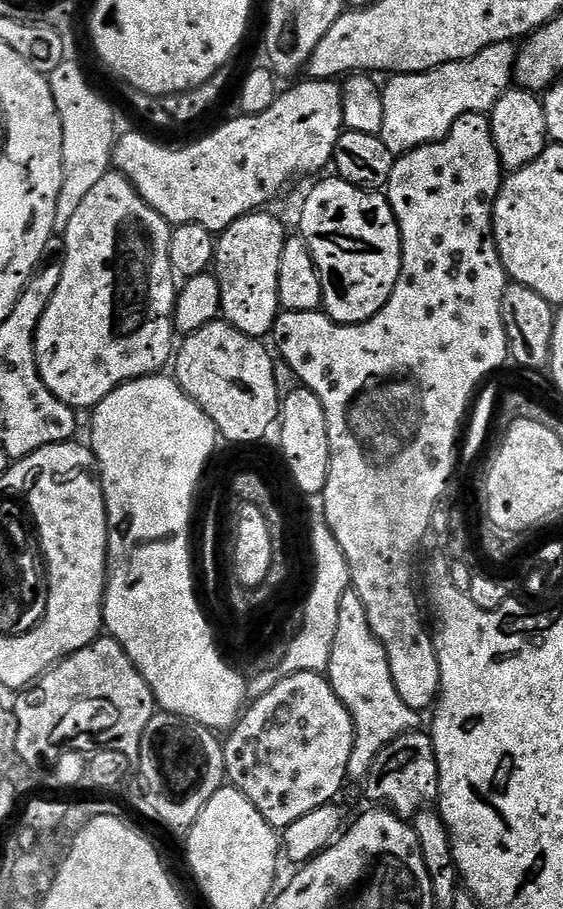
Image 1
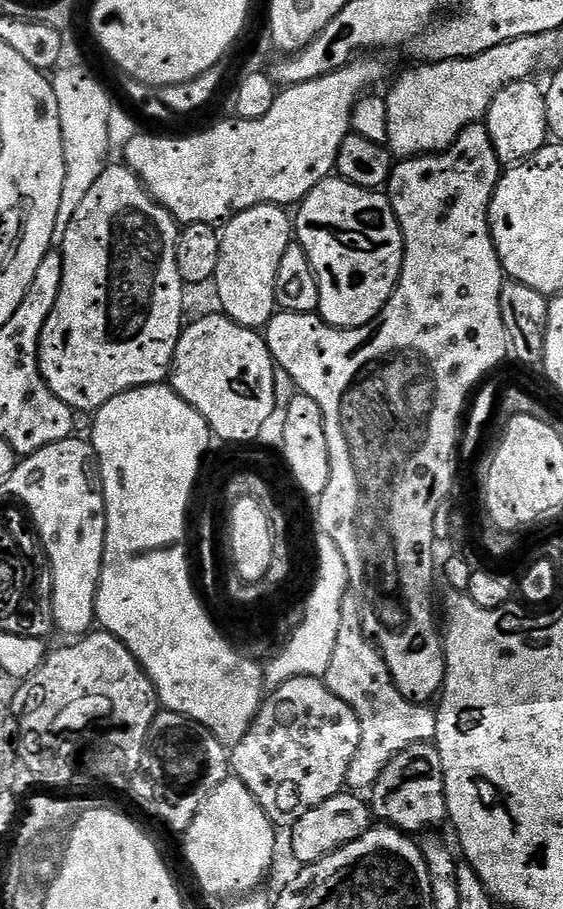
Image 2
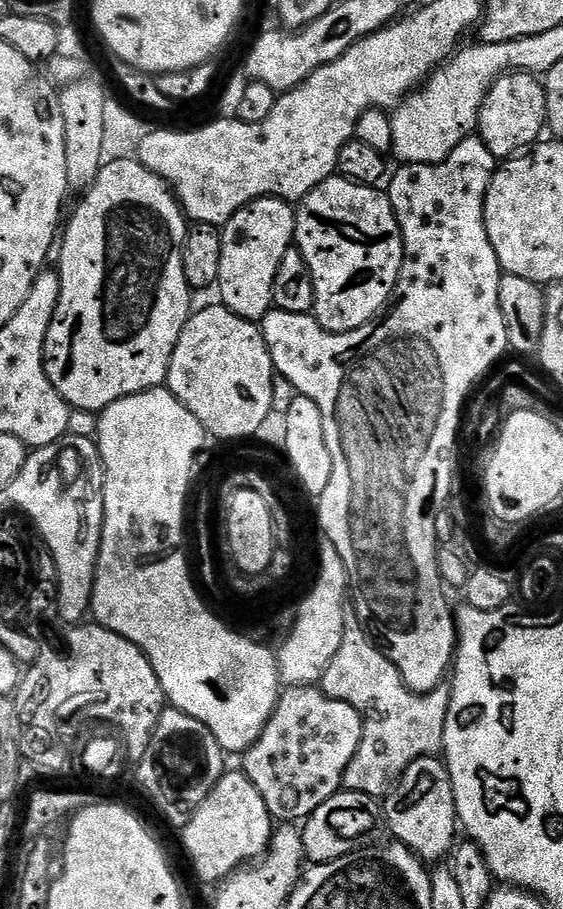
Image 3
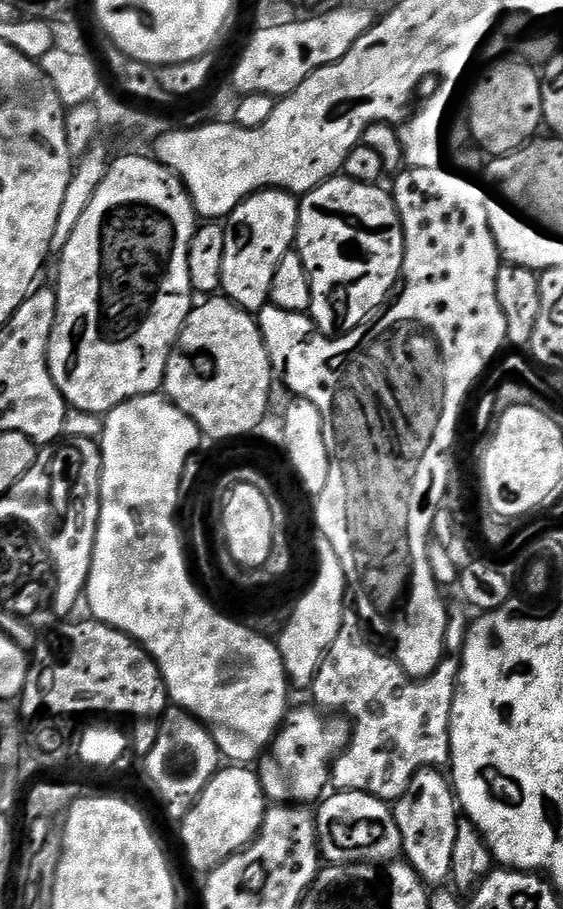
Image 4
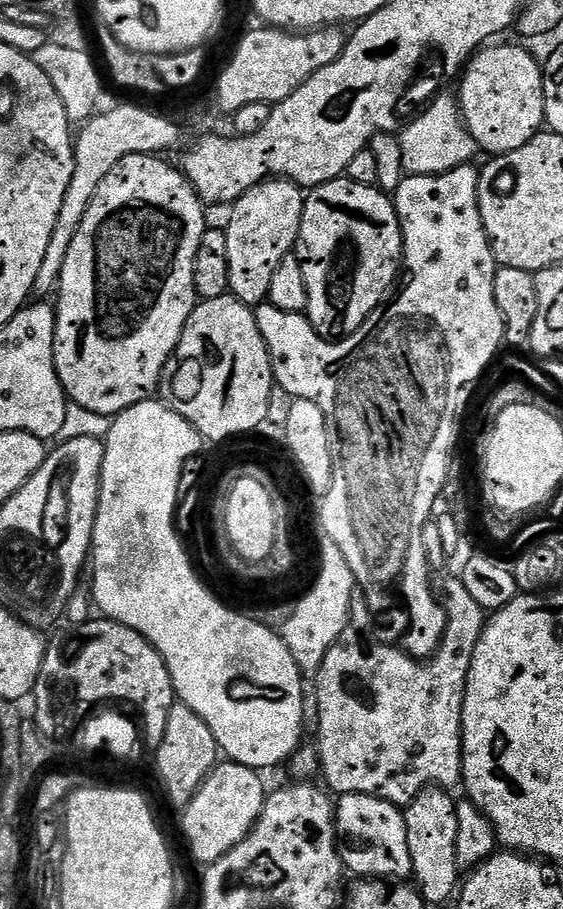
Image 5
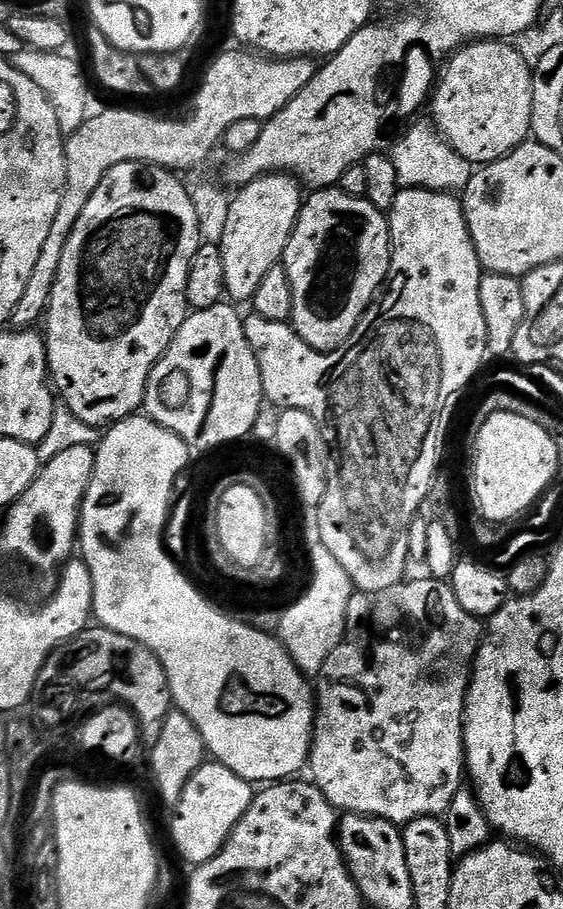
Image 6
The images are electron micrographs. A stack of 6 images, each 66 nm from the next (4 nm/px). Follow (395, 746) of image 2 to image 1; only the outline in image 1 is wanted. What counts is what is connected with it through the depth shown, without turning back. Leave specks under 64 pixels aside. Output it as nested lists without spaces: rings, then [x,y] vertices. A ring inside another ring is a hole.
[[[351,590],[342,594],[342,602],[338,606],[338,630],[334,630],[334,646],[330,650],[326,675],[334,694],[338,694],[342,706],[346,706],[350,714],[356,735],[356,741],[350,750],[348,780],[363,781],[380,751],[399,736],[417,731],[421,727],[422,716],[406,706],[406,702],[402,702],[398,695],[394,678],[390,674],[386,650],[370,630],[362,598],[358,598],[358,594]]]

